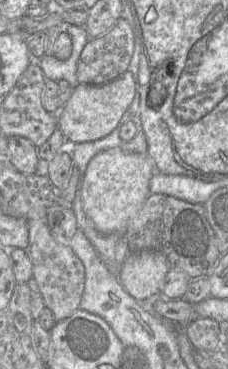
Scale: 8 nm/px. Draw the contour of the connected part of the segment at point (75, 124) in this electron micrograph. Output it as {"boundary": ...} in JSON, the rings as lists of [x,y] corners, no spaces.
{"boundary":[[[126,71],[114,81],[100,85],[80,83],[73,89],[63,113],[58,119],[58,128],[67,142],[95,141],[109,135],[120,122],[135,96],[135,81],[131,71]]]}

